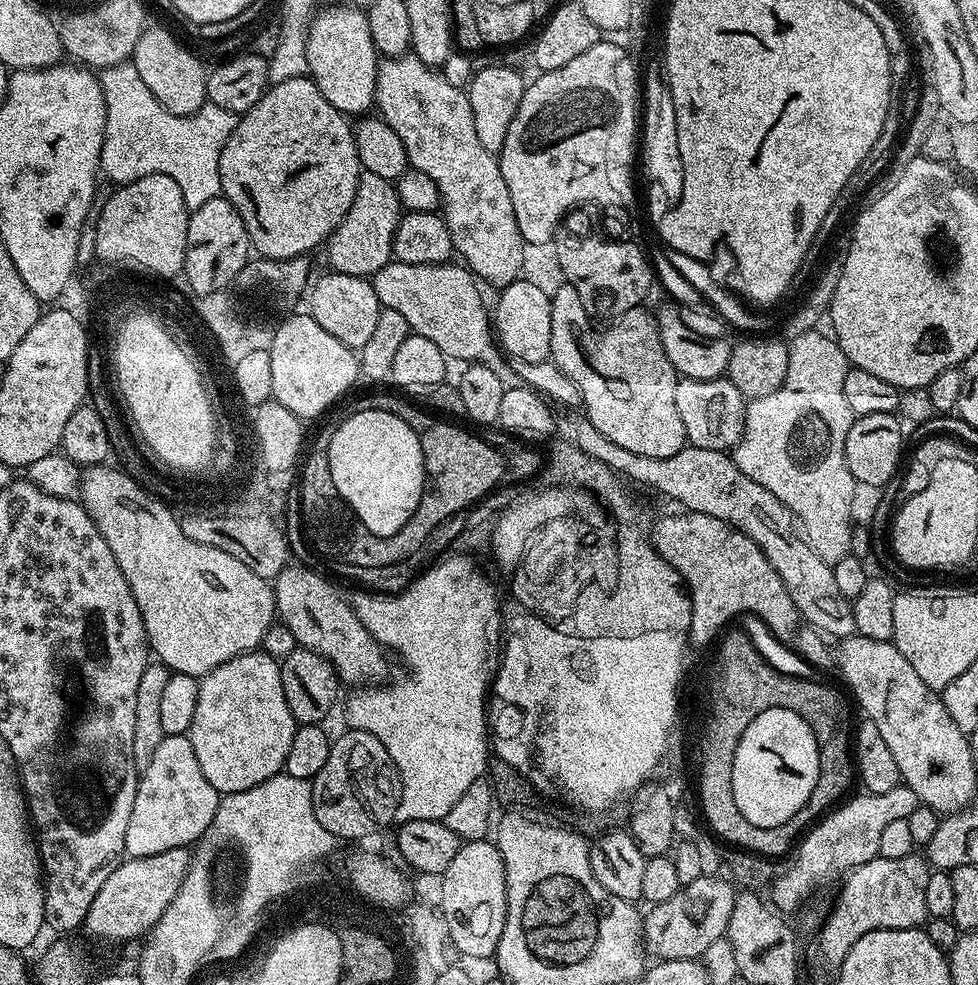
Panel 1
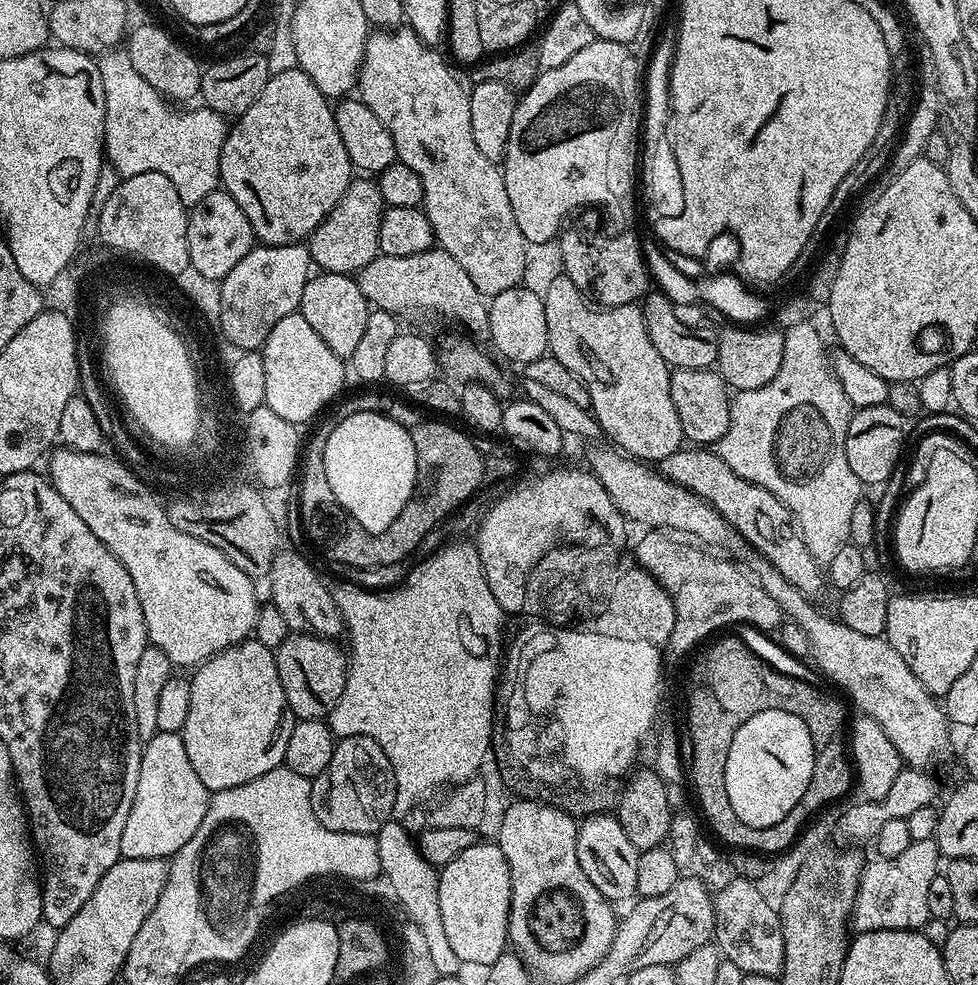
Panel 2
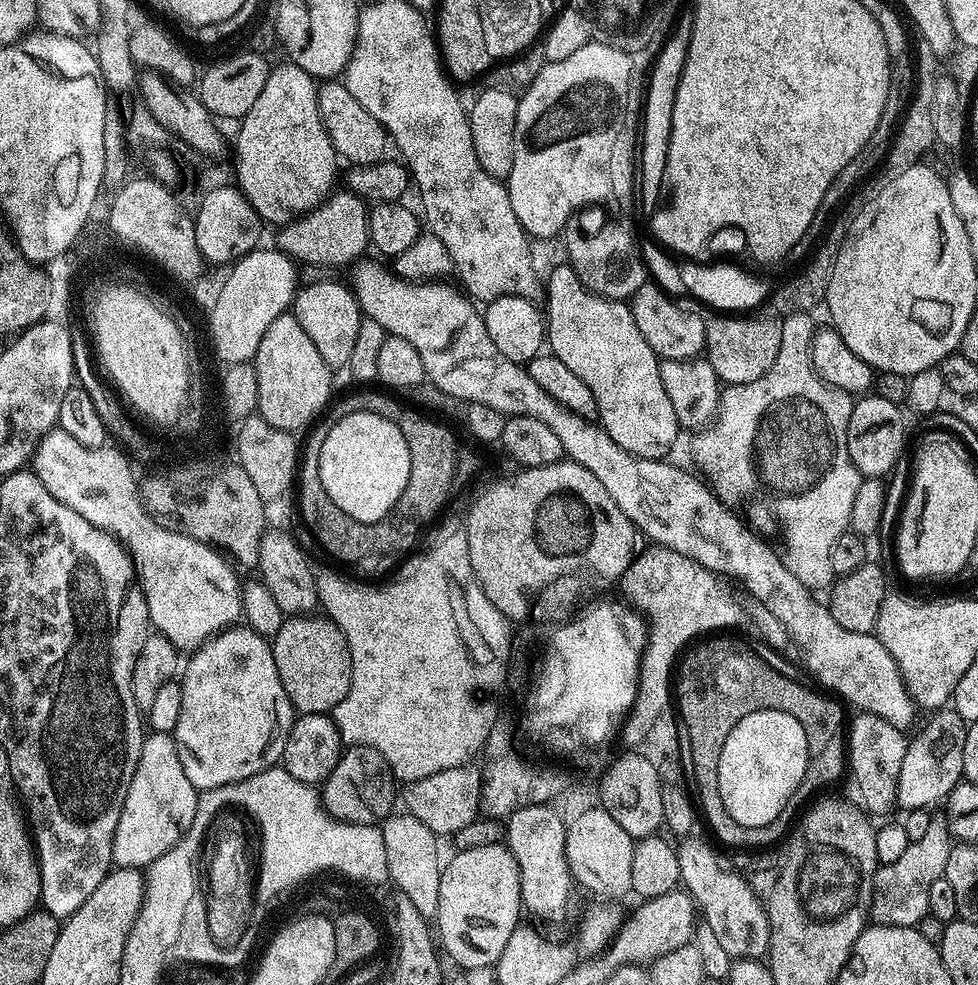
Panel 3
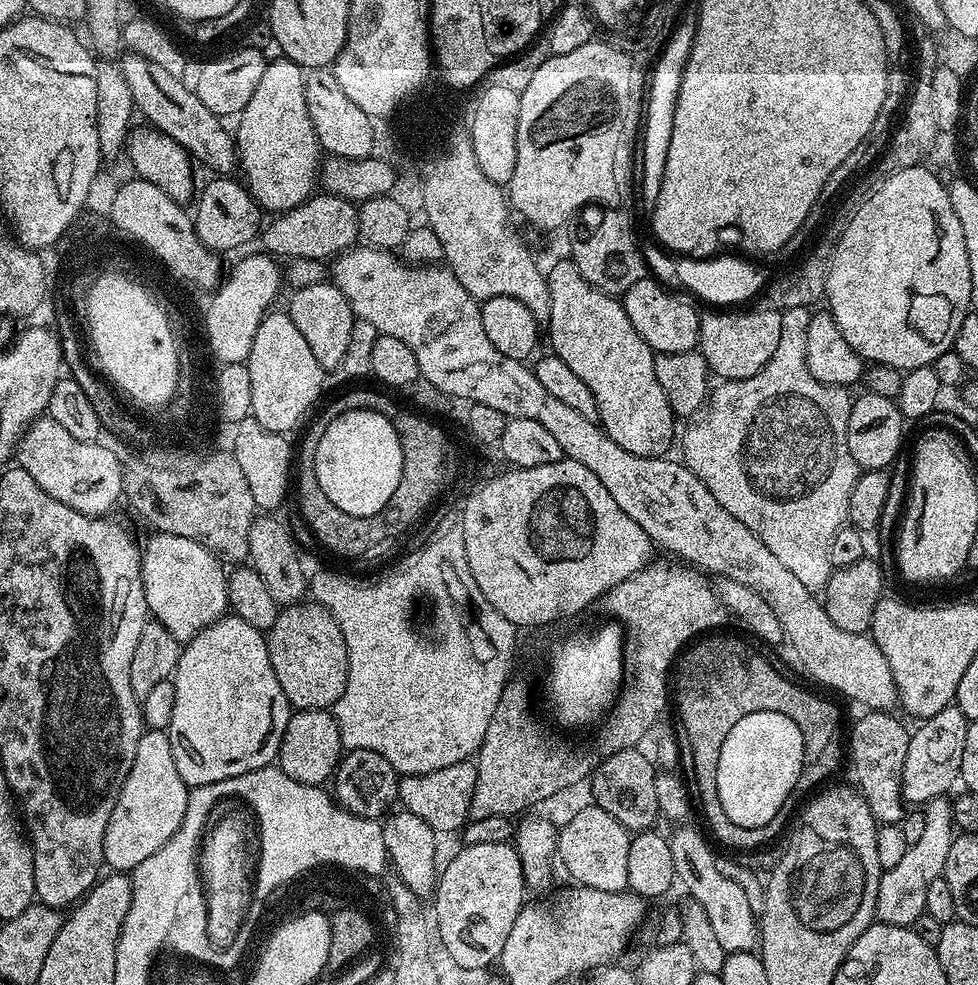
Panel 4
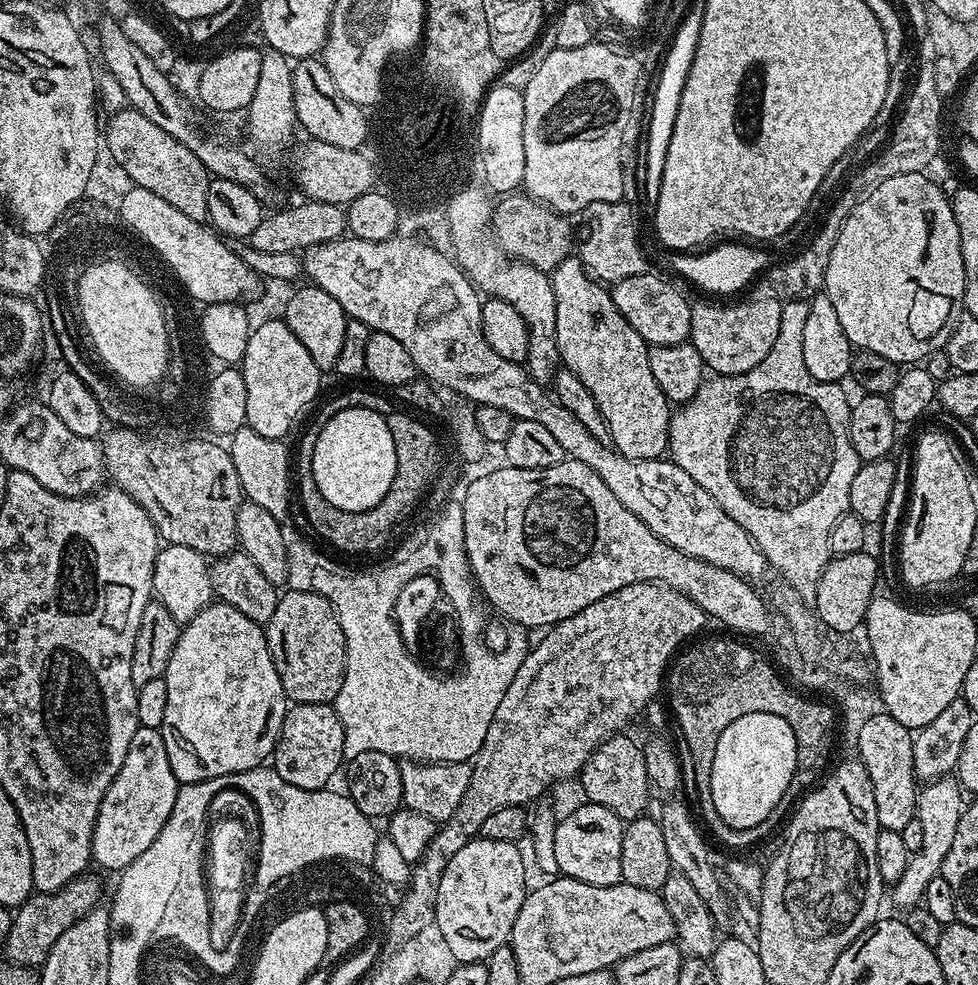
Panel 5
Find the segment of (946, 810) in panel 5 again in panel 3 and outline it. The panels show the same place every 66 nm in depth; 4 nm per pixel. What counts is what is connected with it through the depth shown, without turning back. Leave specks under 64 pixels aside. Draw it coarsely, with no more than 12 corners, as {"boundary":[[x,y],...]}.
{"boundary":[[934,822],[872,880],[871,923],[917,927],[954,841]]}

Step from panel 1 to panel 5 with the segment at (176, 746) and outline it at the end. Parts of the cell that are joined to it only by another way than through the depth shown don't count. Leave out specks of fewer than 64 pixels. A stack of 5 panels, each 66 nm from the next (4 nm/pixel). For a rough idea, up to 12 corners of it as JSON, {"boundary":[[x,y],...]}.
{"boundary":[[139,728],[94,822],[92,858],[119,873],[180,789],[159,728]]}

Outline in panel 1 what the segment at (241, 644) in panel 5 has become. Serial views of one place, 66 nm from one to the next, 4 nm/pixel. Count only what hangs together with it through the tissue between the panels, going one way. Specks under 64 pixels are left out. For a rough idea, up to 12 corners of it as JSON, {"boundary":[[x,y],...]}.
{"boundary":[[280,661],[204,675],[186,735],[227,794],[281,775],[297,727]]}

